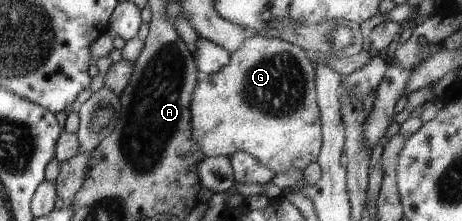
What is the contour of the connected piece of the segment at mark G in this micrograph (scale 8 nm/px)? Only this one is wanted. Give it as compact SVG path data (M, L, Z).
M256 34L230 56L230 62L222 70L208 75L204 82L197 82L193 92L193 136L206 156L231 157L238 151L244 151L278 175L290 169L303 172L308 164L317 162L324 146L324 133L321 131L320 105L317 103L316 68L308 52L280 37Z

